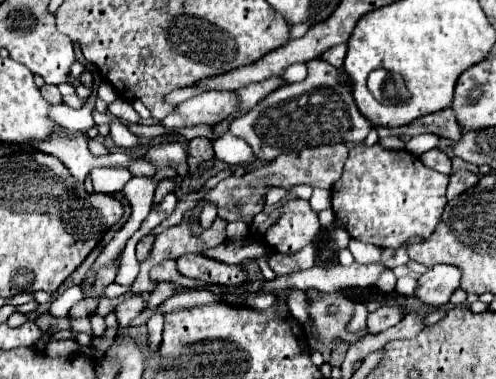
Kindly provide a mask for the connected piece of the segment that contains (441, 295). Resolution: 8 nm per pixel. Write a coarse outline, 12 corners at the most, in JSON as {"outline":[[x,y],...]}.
{"outline":[[430,266],[414,296],[426,306],[448,304],[460,270]]}

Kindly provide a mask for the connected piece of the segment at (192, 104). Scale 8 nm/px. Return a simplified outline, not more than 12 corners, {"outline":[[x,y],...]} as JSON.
{"outline":[[202,92],[160,124],[172,130],[214,126],[234,114],[234,92]]}

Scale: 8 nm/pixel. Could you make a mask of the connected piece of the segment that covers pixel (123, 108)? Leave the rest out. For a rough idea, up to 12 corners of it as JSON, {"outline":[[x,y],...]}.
{"outline":[[116,100],[108,108],[122,122],[138,122],[136,110],[126,100]]}

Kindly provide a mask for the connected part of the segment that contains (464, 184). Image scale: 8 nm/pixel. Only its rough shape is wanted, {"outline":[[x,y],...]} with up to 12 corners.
{"outline":[[466,168],[450,174],[448,200],[472,188],[478,174]]}

